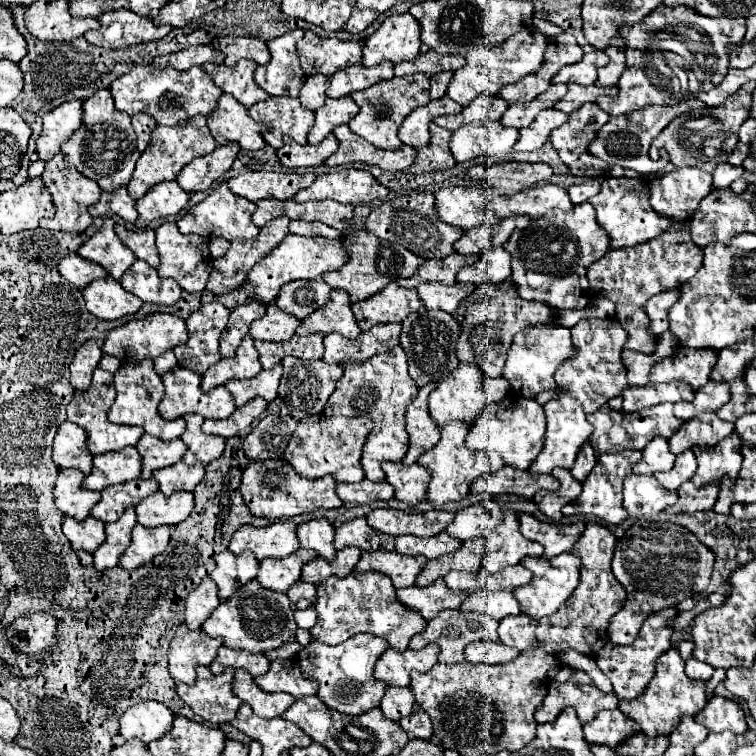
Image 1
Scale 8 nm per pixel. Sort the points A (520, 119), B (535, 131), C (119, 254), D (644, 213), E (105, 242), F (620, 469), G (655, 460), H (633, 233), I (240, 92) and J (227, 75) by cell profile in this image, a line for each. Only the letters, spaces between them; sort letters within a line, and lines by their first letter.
A
B
C E
D H
F
G
I J

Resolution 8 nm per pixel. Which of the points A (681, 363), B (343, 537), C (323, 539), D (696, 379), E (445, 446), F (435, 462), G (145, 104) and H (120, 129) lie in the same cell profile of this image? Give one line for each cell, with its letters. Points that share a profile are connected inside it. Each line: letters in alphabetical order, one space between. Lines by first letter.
A D
B
C
E F
G
H

